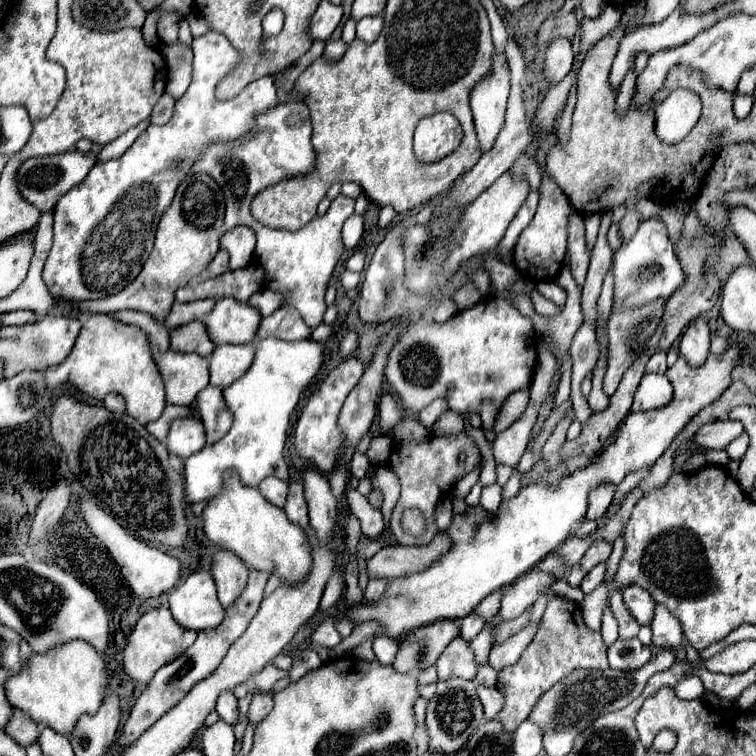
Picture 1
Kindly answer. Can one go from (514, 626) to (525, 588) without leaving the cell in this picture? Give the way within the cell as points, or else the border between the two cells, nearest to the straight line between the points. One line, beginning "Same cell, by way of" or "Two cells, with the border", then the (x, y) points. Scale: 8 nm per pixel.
Two cells, with the border (498, 620), (511, 621), (512, 619), (517, 619), (521, 614), (523, 614), (523, 612), (528, 611), (528, 609), (532, 607)

